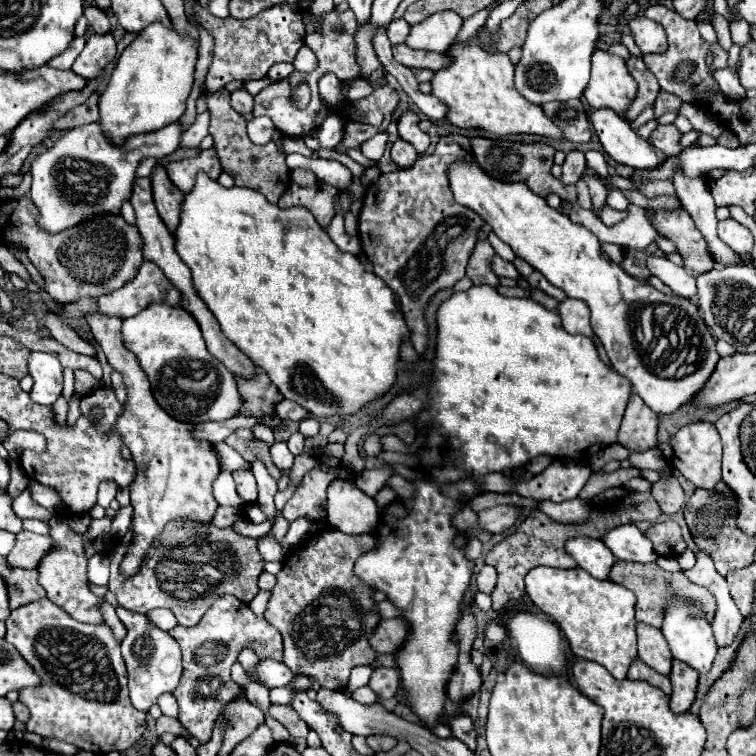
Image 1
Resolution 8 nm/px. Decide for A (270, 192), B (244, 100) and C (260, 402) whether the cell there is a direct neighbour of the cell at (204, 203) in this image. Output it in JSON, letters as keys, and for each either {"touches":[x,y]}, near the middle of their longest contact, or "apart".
{"A":{"touches":[258,191]},"B":"apart","C":{"touches":[271,380]}}

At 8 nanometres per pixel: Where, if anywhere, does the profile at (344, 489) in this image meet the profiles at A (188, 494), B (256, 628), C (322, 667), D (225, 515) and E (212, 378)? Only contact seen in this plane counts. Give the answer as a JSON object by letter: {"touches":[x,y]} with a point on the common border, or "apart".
{"A":"apart","B":"apart","C":{"touches":[349,534]},"D":"apart","E":"apart"}

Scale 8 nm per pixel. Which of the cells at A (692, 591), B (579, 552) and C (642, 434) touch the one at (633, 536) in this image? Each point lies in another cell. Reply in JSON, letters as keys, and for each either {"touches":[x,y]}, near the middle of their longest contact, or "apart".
{"A":{"touches":[635,561]},"B":{"touches":[609,549]},"C":"apart"}

